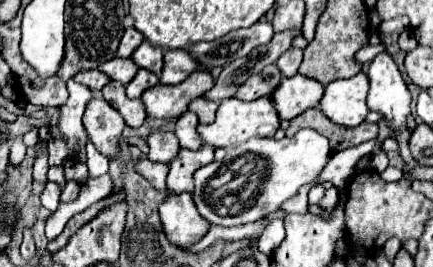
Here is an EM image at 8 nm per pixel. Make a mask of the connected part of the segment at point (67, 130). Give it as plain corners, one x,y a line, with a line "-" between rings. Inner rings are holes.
74,79
68,81
68,101
60,107
60,117
58,117
58,135
64,137
72,157
80,163
86,163
86,143
88,143
88,133
84,129
84,123
82,123
82,115
84,115
84,109
88,105
88,101
94,97
94,93
76,83

